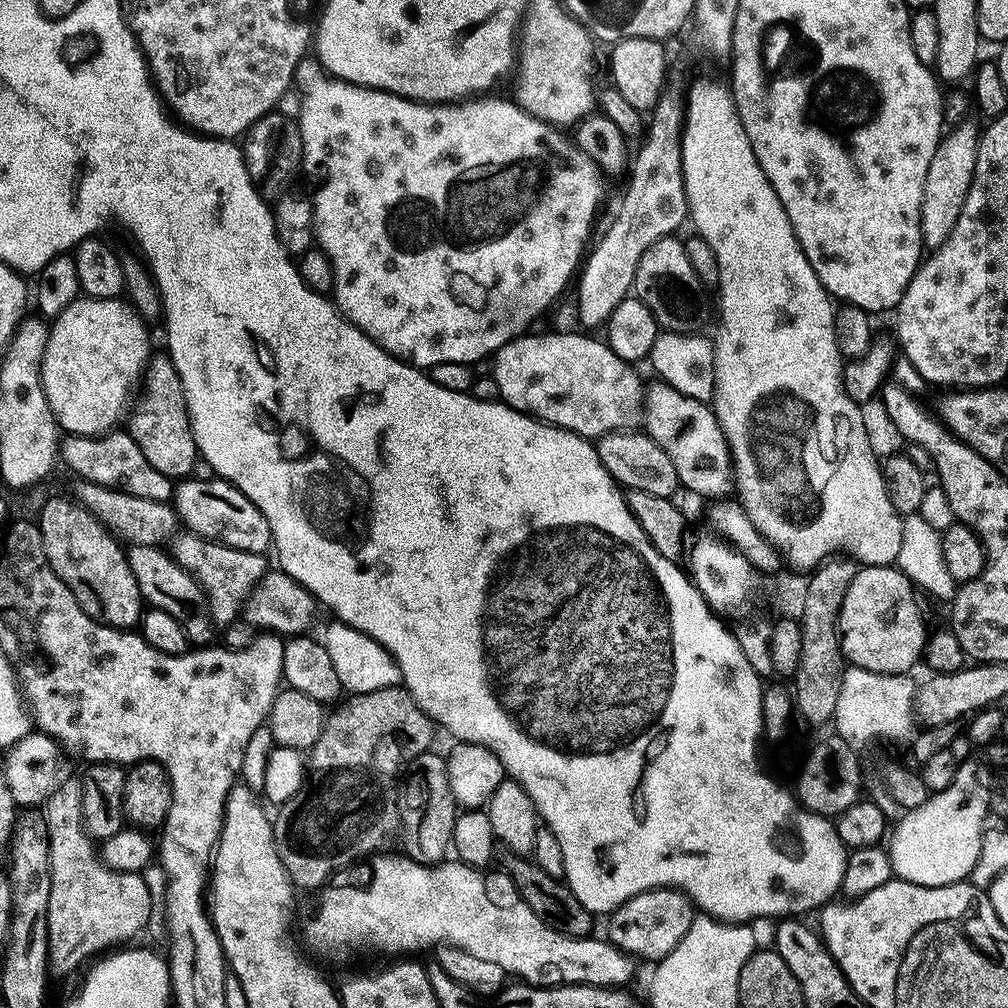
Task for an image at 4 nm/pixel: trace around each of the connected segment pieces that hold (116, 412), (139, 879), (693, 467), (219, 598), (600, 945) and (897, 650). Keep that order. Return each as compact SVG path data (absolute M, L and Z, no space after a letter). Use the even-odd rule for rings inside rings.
M87 298L75 300L73 304L66 306L64 313L51 325L42 366L42 382L50 410L56 416L56 423L67 435L69 432L72 436L80 436L79 438L103 438L121 427L129 411L130 401L143 381L144 373L148 371L148 361L154 355L147 327L149 325L144 317L123 299Z
M79 779L66 780L52 793L52 797L49 798L46 805L50 870L52 871L50 902L48 903L48 959L51 967L55 971L57 968L60 972L72 972L75 968L80 967L83 969L93 958L99 957L117 946L131 945L135 941L132 939L144 927L147 929L151 925L154 911L154 905L152 905L154 893L148 888L147 879L143 875L115 872L104 864L97 845L88 835L84 825L83 783Z
M657 383L647 389L644 397L642 424L646 434L666 450L685 489L689 488L700 496L712 496L708 498L727 497L734 488L732 452L715 411L704 402L680 393L671 383Z
M189 532L176 538L172 546L172 556L204 589L213 627L218 630L228 628L241 617L245 602L270 570L265 555L246 554L245 551L234 550L232 547L214 543Z
M380 854L371 861L372 885L365 892L348 890L348 916L338 914L338 906L334 906L334 894L324 899L330 912L318 912L318 922L309 926L306 936L308 944L316 952L324 956L336 956L339 952L348 952L351 948L373 948L376 952L390 952L398 958L412 958L415 952L428 952L440 947L441 944L451 944L460 948L468 955L481 959L482 962L492 962L524 982L540 982L547 972L560 972L564 984L589 984L591 988L624 988L632 980L632 975L638 967L637 961L618 950L607 939L585 938L575 940L556 932L534 910L524 903L516 902L507 908L504 904L495 904L488 893L488 884L481 873L472 865L463 862L443 862L435 867L420 865L409 860L407 855L388 856Z
M896 566L887 568L861 567L853 584L846 594L839 622L841 649L845 661L851 667L872 671L874 674L907 676L916 663L925 659L925 648L928 646L930 629L924 621L924 612L920 609L918 589L915 584Z

